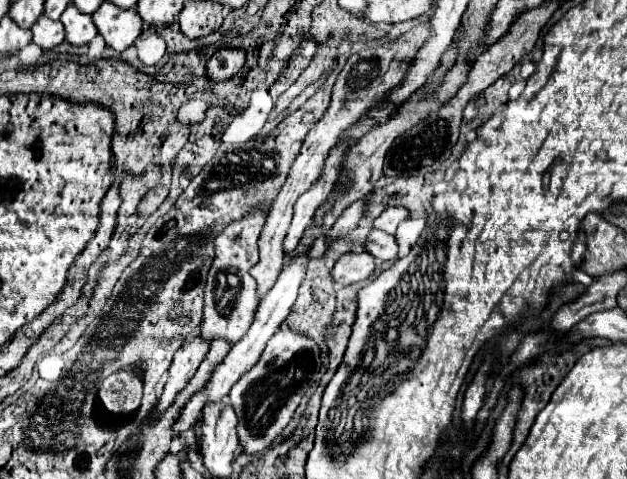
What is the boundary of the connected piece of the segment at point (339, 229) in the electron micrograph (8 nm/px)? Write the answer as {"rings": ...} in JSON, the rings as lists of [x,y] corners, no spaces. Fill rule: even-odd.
{"rings":[[[365,197],[363,199],[359,199],[359,201],[355,201],[353,205],[349,205],[343,213],[341,213],[341,217],[337,219],[337,223],[335,223],[335,227],[331,229],[331,239],[325,239],[325,243],[331,243],[339,233],[349,233],[349,231],[353,231],[355,227],[357,227],[357,221],[361,219],[361,213],[365,213]]]}

